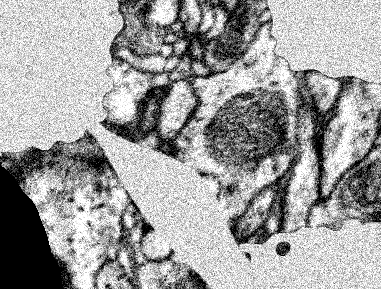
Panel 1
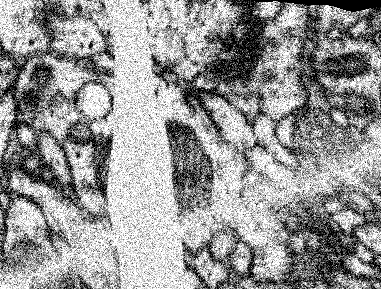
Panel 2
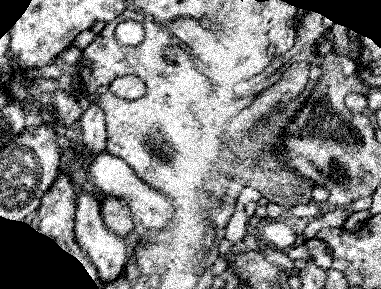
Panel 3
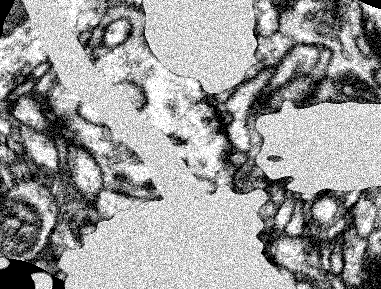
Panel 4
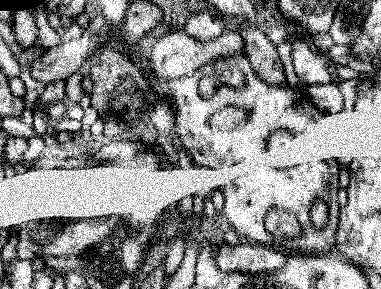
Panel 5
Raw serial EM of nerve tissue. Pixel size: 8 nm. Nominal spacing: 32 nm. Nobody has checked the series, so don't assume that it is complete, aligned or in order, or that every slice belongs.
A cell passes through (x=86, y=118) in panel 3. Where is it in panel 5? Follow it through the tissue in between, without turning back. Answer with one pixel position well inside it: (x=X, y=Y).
(x=266, y=62)

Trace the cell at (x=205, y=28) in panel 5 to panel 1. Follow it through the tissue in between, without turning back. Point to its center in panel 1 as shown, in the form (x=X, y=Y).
(x=324, y=86)

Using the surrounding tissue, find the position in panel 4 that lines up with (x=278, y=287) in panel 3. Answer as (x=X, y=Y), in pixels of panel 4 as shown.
(x=325, y=274)

